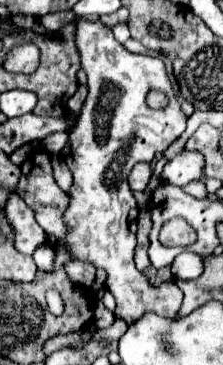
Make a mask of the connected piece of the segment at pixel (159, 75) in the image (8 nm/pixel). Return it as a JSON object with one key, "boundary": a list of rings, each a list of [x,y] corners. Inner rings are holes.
{"boundary":[[[86,18],[76,20],[76,46],[82,58],[82,70],[88,74],[88,98],[80,110],[74,128],[68,134],[62,160],[74,176],[68,192],[70,206],[64,214],[68,224],[68,250],[74,260],[92,262],[106,270],[106,288],[116,298],[116,314],[126,324],[146,312],[164,318],[176,318],[182,294],[174,282],[164,282],[158,288],[150,286],[146,276],[134,266],[136,218],[138,204],[128,186],[128,174],[138,162],[150,162],[156,152],[164,152],[186,128],[186,116],[176,100],[164,62],[146,54],[128,52],[112,34],[112,28]],[[158,88],[168,94],[170,104],[162,110],[146,108],[146,92]]]}

